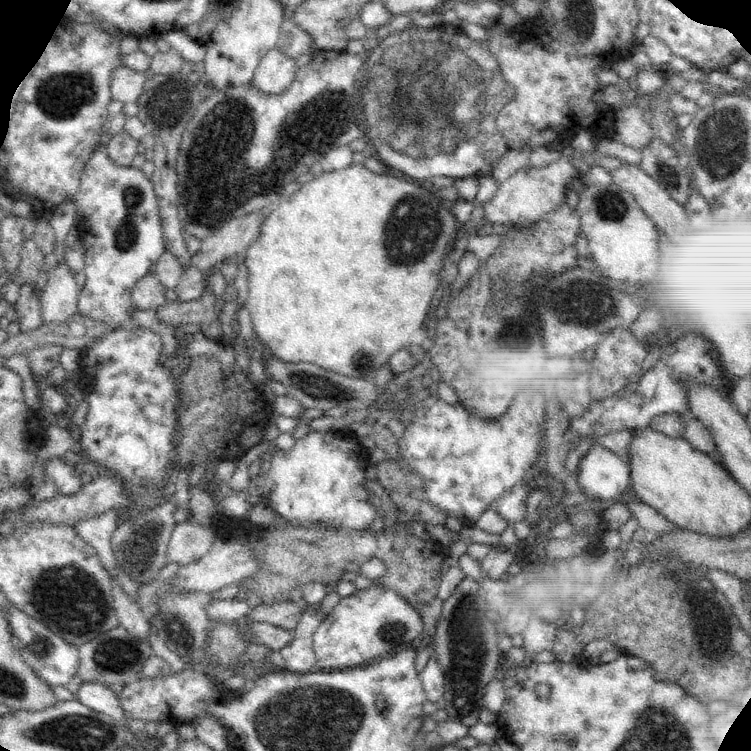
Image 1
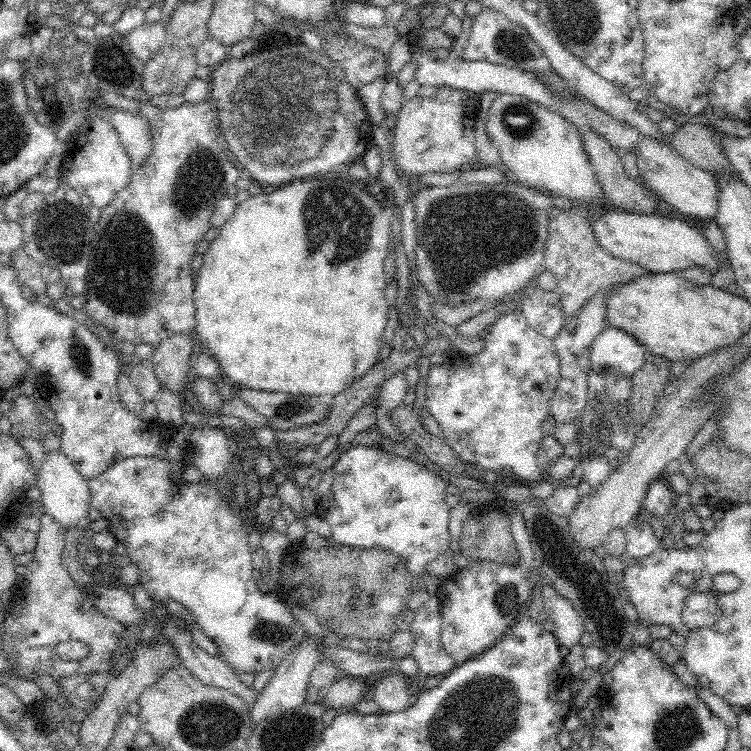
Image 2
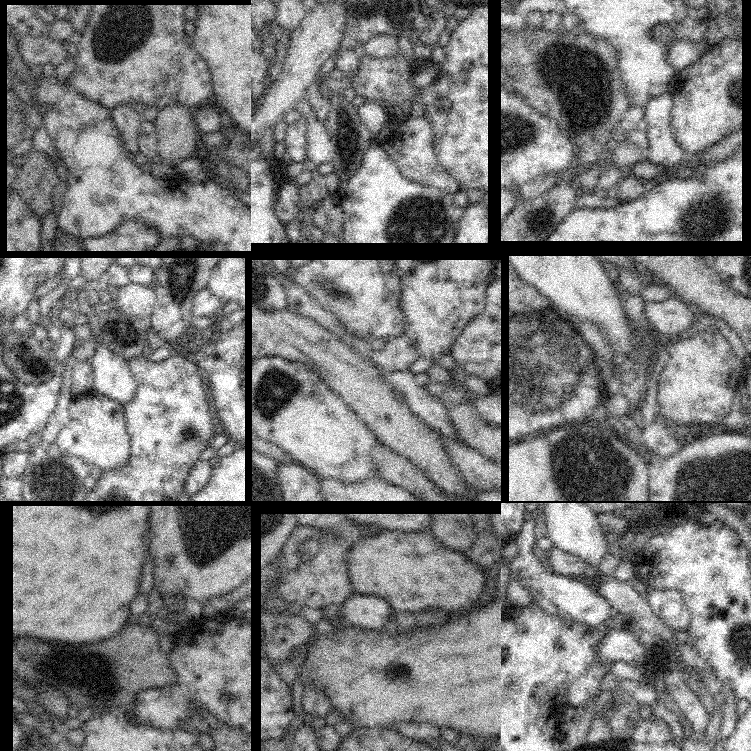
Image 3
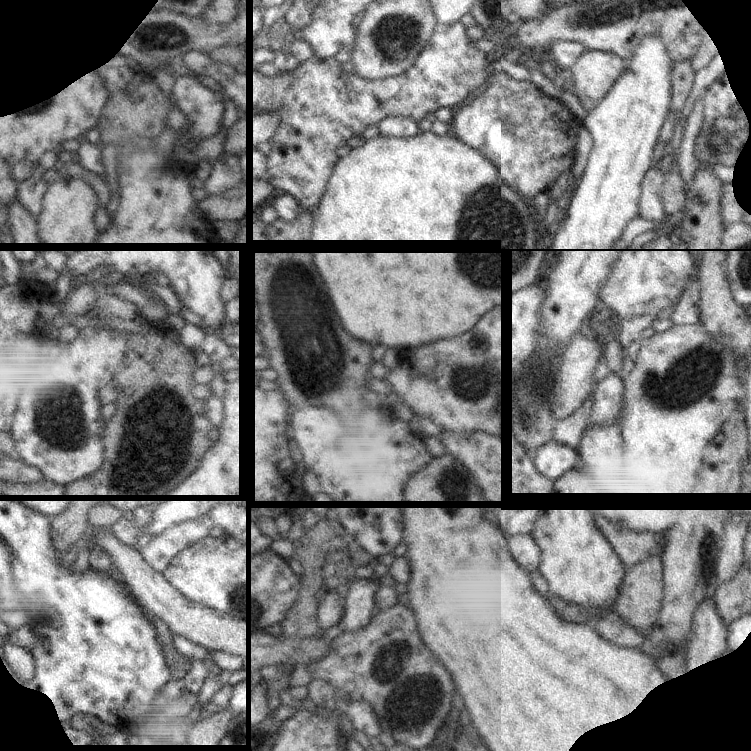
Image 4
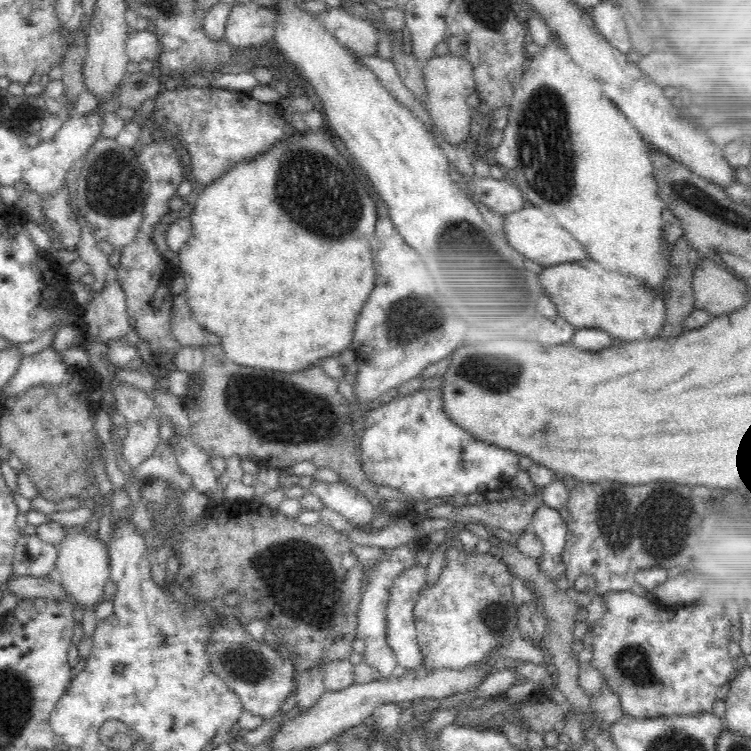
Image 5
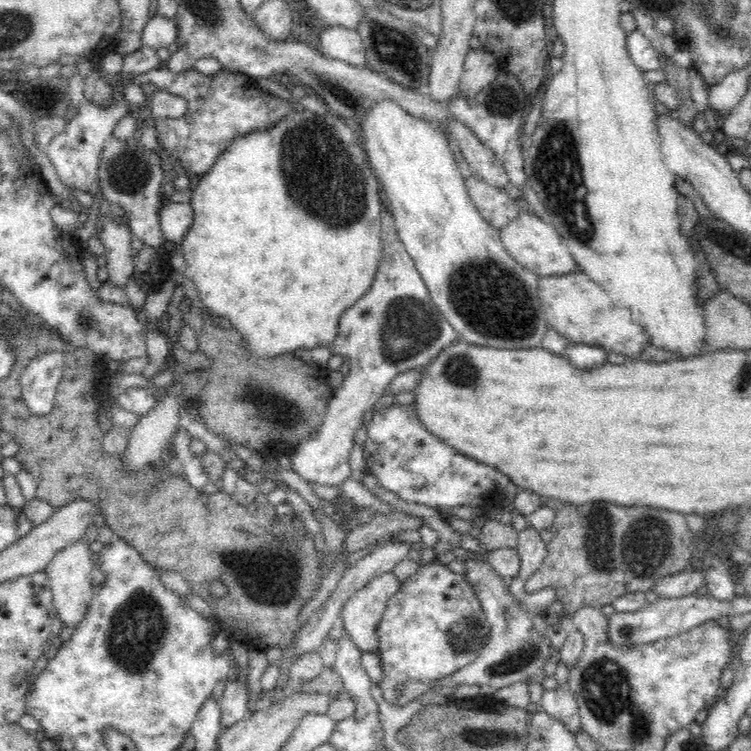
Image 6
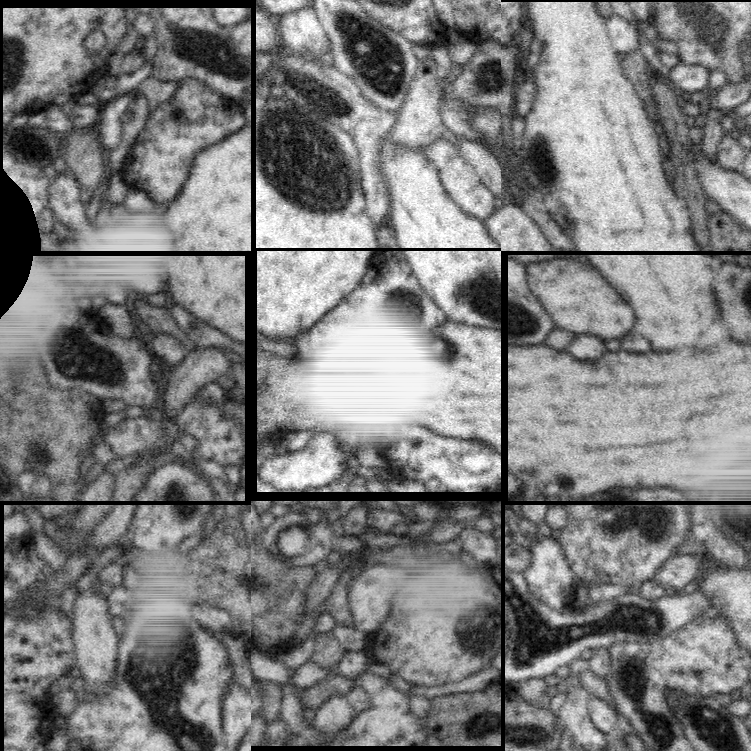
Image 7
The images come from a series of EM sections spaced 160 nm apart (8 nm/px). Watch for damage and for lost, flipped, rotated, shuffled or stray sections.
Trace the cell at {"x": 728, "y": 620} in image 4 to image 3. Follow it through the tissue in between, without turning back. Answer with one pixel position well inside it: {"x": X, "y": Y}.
{"x": 494, "y": 442}

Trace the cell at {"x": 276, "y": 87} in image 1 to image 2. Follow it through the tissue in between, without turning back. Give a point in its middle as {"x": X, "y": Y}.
{"x": 136, "y": 137}

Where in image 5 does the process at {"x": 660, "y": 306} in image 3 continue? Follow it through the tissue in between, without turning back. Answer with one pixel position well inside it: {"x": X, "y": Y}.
{"x": 361, "y": 37}

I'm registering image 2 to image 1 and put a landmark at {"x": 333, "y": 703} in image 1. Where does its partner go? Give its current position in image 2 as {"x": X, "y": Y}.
{"x": 494, "y": 684}

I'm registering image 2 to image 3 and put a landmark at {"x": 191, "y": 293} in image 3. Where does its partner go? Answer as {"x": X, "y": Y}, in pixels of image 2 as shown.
{"x": 197, "y": 36}

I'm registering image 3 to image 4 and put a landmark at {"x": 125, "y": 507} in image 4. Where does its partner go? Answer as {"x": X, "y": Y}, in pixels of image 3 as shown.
{"x": 597, "y": 146}

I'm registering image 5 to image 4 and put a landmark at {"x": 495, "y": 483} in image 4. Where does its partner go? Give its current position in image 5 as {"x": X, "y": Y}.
{"x": 527, "y": 337}

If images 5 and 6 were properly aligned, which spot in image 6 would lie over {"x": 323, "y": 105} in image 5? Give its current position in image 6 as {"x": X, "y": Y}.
{"x": 344, "y": 102}

